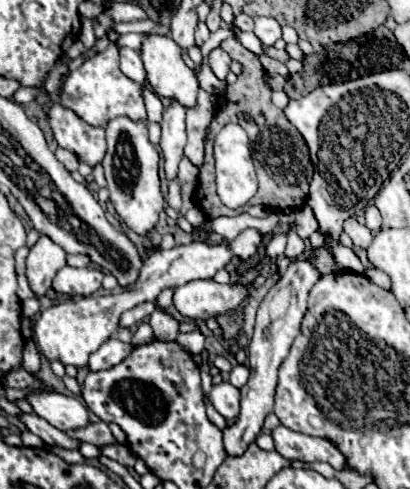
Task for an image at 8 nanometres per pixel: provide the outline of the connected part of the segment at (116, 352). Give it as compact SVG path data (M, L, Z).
M110 337L96 353L90 355L88 369L90 369L90 371L110 369L110 367L118 365L122 359L126 359L130 351L132 351L132 345L130 345L130 343L122 343L120 339Z

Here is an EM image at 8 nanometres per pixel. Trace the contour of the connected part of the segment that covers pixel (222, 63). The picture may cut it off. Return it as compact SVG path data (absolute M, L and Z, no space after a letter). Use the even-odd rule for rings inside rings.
M218 47L218 49L214 49L214 51L210 51L210 55L206 57L206 63L210 65L210 69L212 69L212 73L220 79L220 81L226 81L226 75L228 75L228 71L230 71L230 57Z

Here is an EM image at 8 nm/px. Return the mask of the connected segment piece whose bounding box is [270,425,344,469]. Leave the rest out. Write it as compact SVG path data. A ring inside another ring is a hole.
M284 425L272 429L270 435L274 437L276 451L290 461L326 461L334 469L344 467L344 455L340 455L340 451L336 451L336 447L332 447L332 443L328 443L326 439L290 431Z

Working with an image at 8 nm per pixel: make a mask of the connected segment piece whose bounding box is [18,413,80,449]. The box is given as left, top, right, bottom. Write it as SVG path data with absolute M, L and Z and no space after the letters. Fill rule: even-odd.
M20 413L18 419L20 419L34 435L38 435L46 445L60 445L60 447L66 447L66 449L76 449L78 443L80 443L80 441L72 439L70 435L66 435L66 433L58 431L56 427L52 427L48 421L40 419L36 413L32 413L32 415Z

